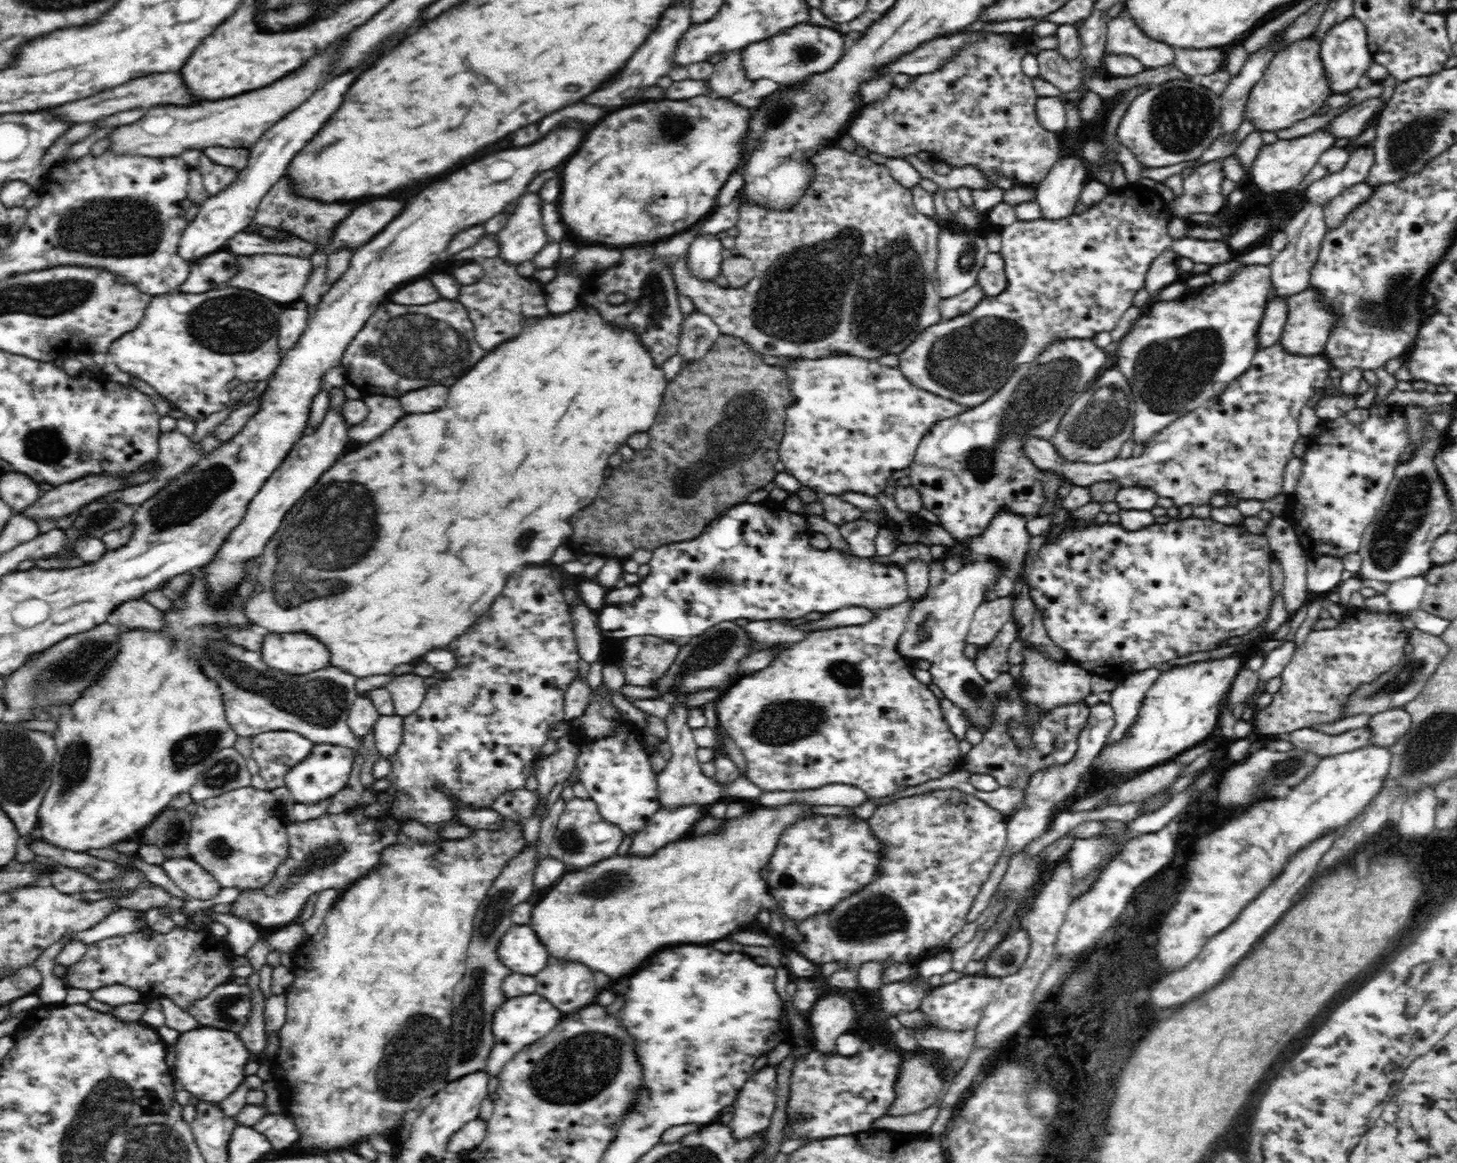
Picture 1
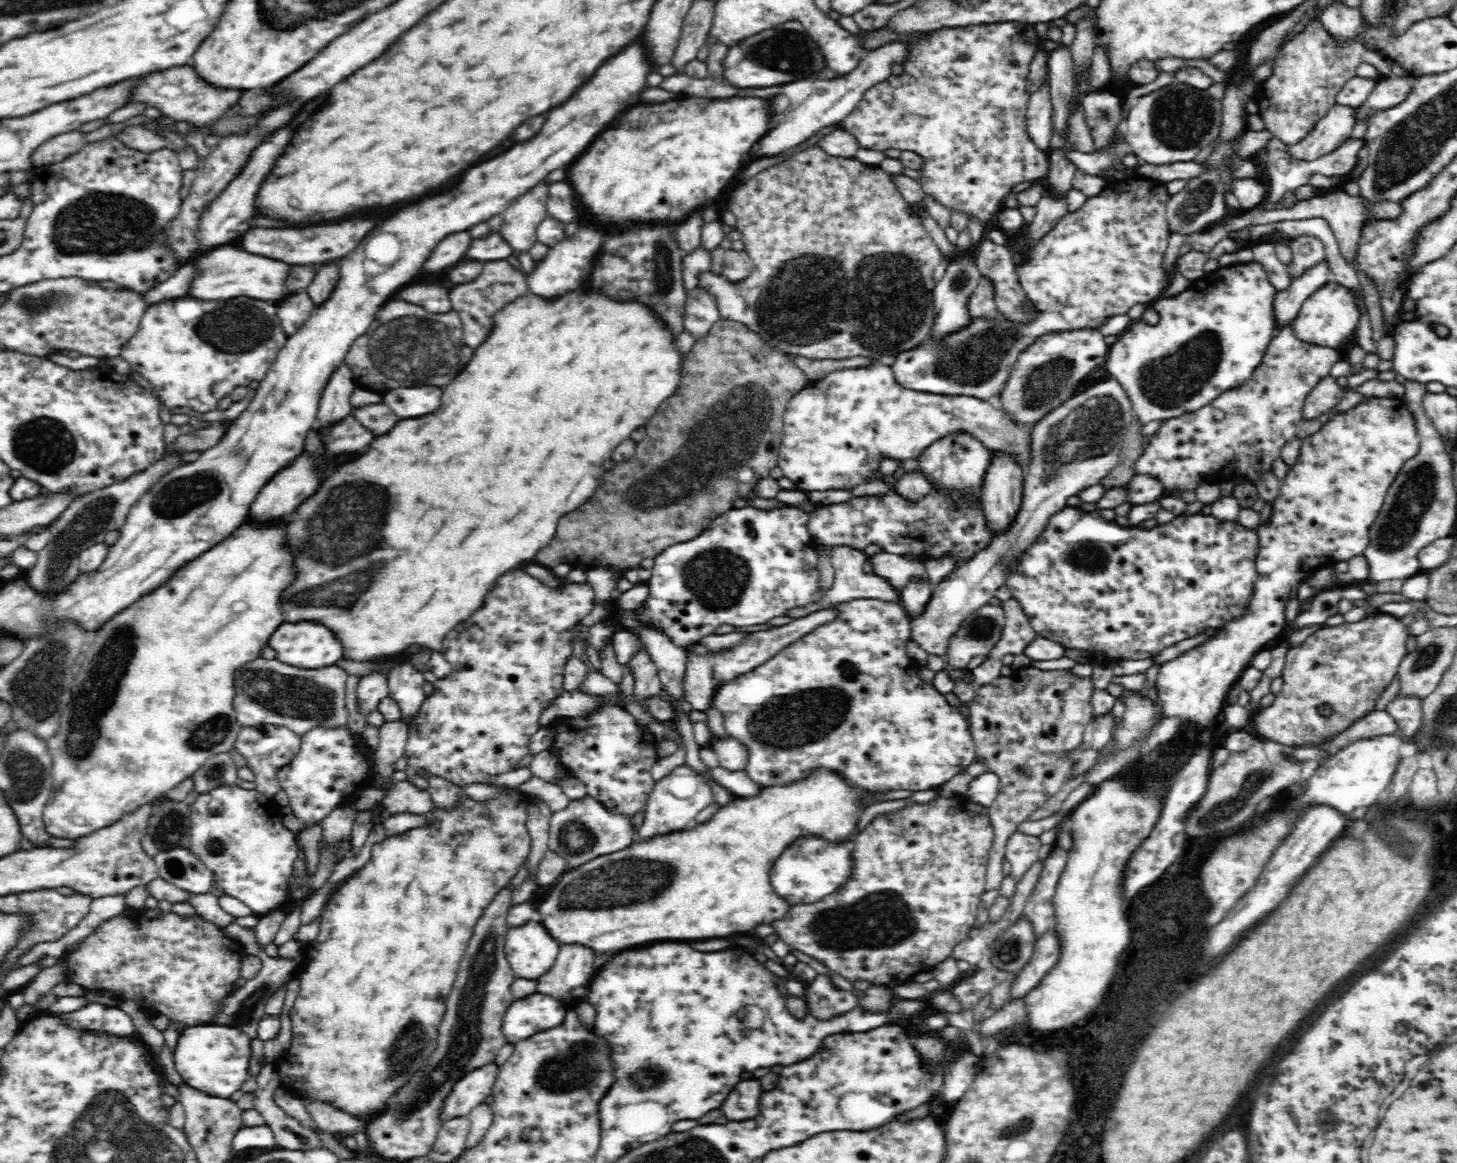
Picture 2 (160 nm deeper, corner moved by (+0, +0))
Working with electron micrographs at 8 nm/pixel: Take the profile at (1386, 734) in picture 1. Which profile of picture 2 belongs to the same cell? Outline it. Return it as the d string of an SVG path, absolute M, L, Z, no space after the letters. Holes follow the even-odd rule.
M1399 694L1385 708L1395 718L1398 733L1403 733L1405 738L1415 735L1423 722L1421 704L1422 699L1417 696Z

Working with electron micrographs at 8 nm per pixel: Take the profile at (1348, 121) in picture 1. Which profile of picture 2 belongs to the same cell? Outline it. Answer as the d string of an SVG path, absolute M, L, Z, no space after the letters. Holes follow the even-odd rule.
M1387 76L1377 79L1368 100L1357 108L1357 118L1372 116L1379 110L1386 110L1404 102L1413 86L1414 77Z

